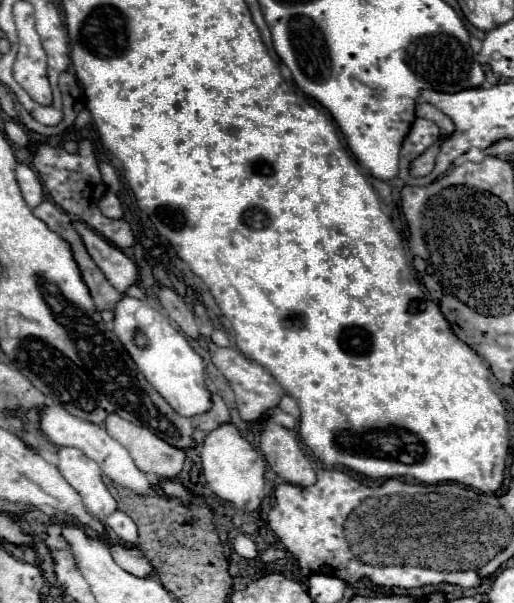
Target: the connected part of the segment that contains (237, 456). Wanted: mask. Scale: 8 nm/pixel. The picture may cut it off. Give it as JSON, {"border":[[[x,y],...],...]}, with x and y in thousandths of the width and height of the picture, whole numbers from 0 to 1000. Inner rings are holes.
{"border":[[[436,703],[412,713],[389,746],[393,760],[393,786],[405,799],[405,809],[432,829],[451,833],[463,846],[498,849],[514,829],[514,760],[494,750],[490,736],[471,726],[455,703]]]}

